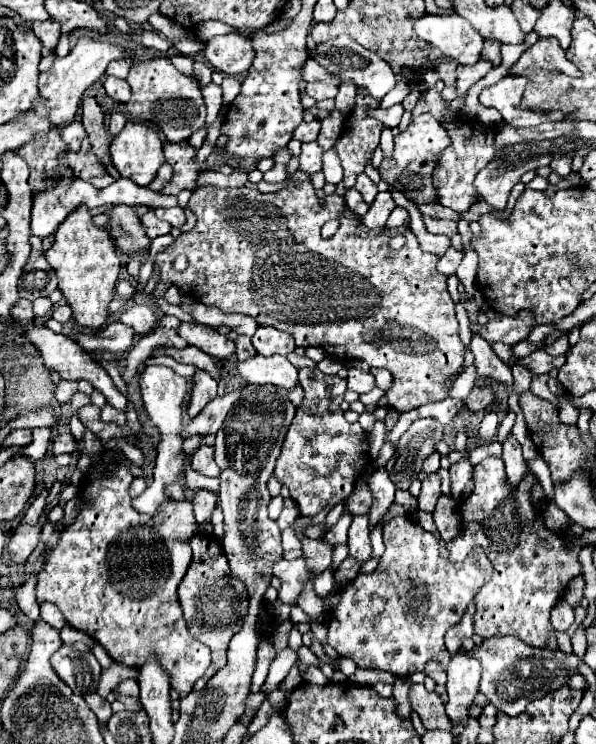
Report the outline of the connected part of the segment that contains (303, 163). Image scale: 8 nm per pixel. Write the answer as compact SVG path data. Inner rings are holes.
M316 141L312 143L302 143L302 153L300 153L300 169L308 175L314 175L322 169L322 149L318 147Z

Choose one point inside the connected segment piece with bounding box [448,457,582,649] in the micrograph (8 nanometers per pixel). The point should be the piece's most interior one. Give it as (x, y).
(532, 566)

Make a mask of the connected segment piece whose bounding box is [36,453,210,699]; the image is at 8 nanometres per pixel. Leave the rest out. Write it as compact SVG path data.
M108 453L100 459L100 463L92 465L90 475L80 485L82 511L78 519L62 533L58 545L48 553L46 563L38 573L36 597L38 603L54 603L74 629L90 635L110 653L114 661L126 667L140 667L156 655L162 669L168 673L172 689L176 689L182 699L192 691L194 681L198 681L210 665L210 649L188 633L176 595L178 583L182 581L192 559L190 539L198 533L198 523L194 521L192 503L180 501L178 531L176 525L148 525L146 517L132 509L128 485L134 477L128 471L130 465L124 461L126 457L122 453Z

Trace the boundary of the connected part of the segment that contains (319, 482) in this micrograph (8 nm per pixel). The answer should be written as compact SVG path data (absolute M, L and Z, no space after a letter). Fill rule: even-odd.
M300 369L298 379L306 395L288 429L274 475L290 489L300 515L314 517L324 507L334 507L350 497L354 483L368 463L368 435L358 422L348 423L340 409L346 379L324 375L320 369Z

